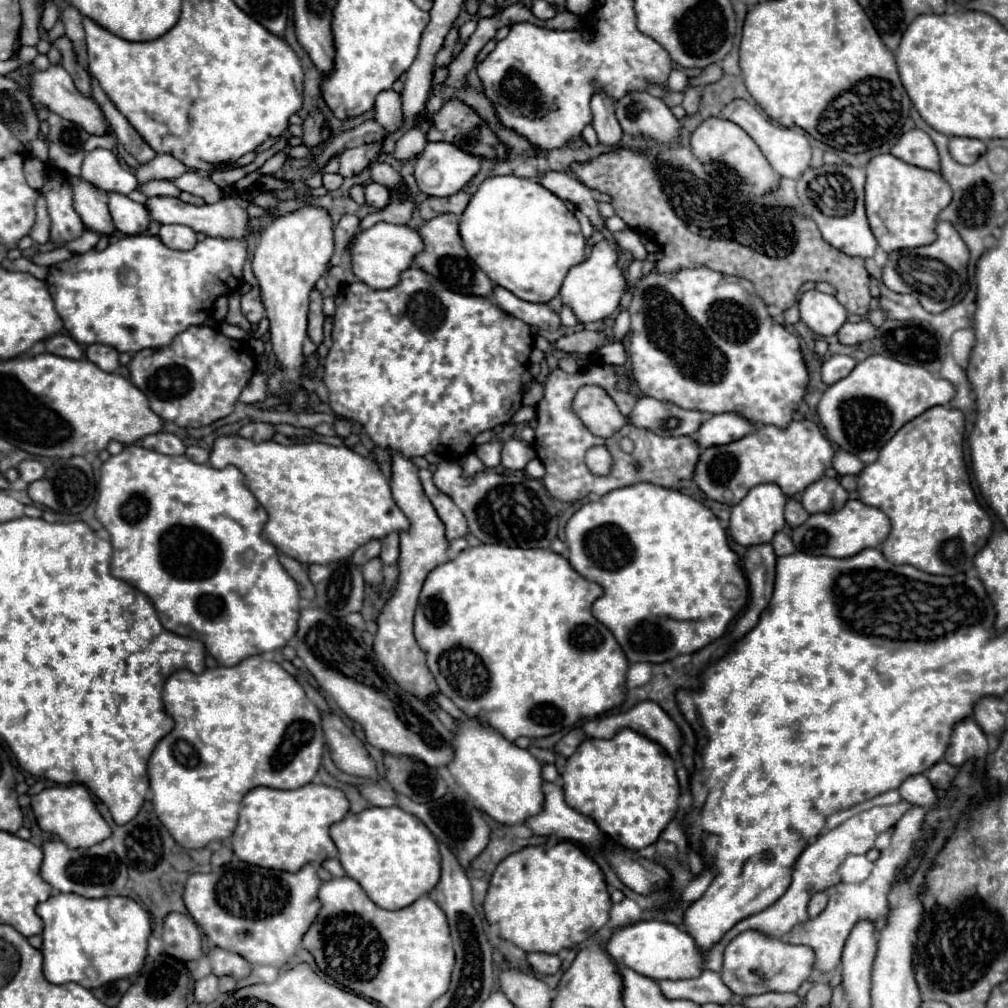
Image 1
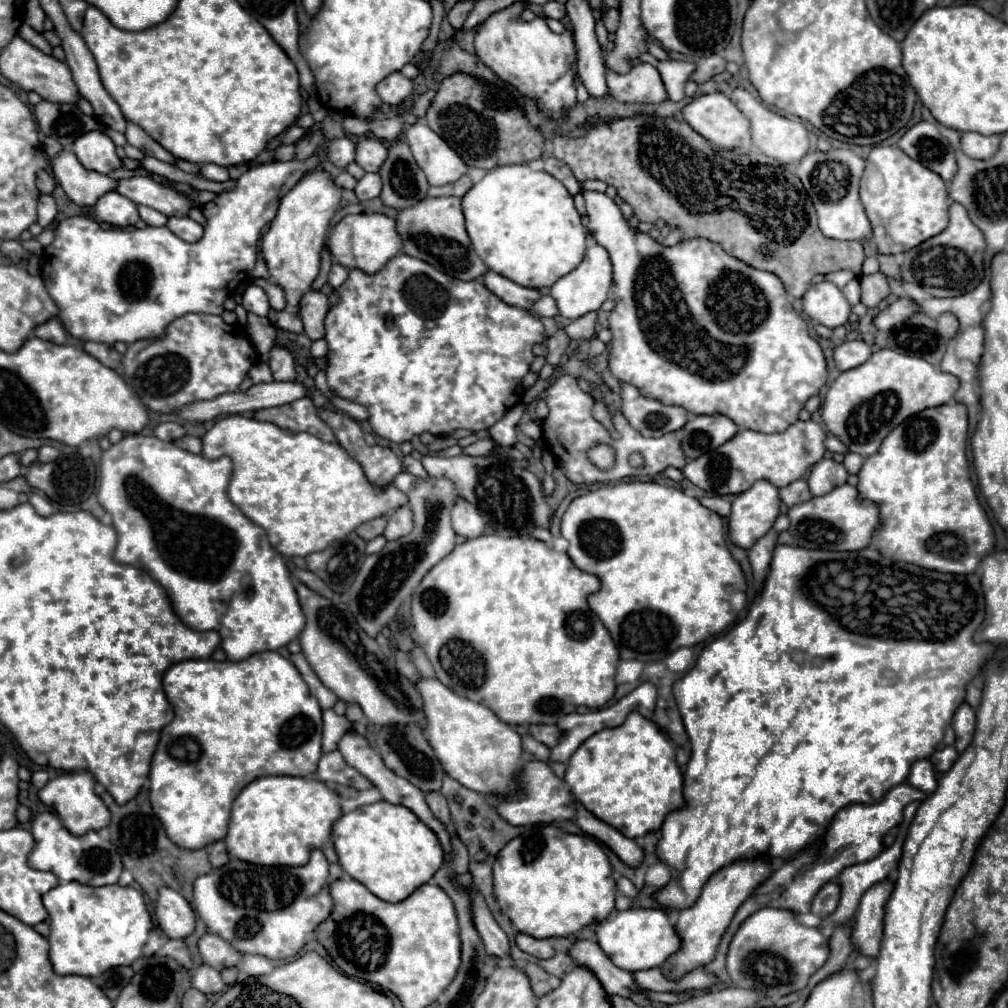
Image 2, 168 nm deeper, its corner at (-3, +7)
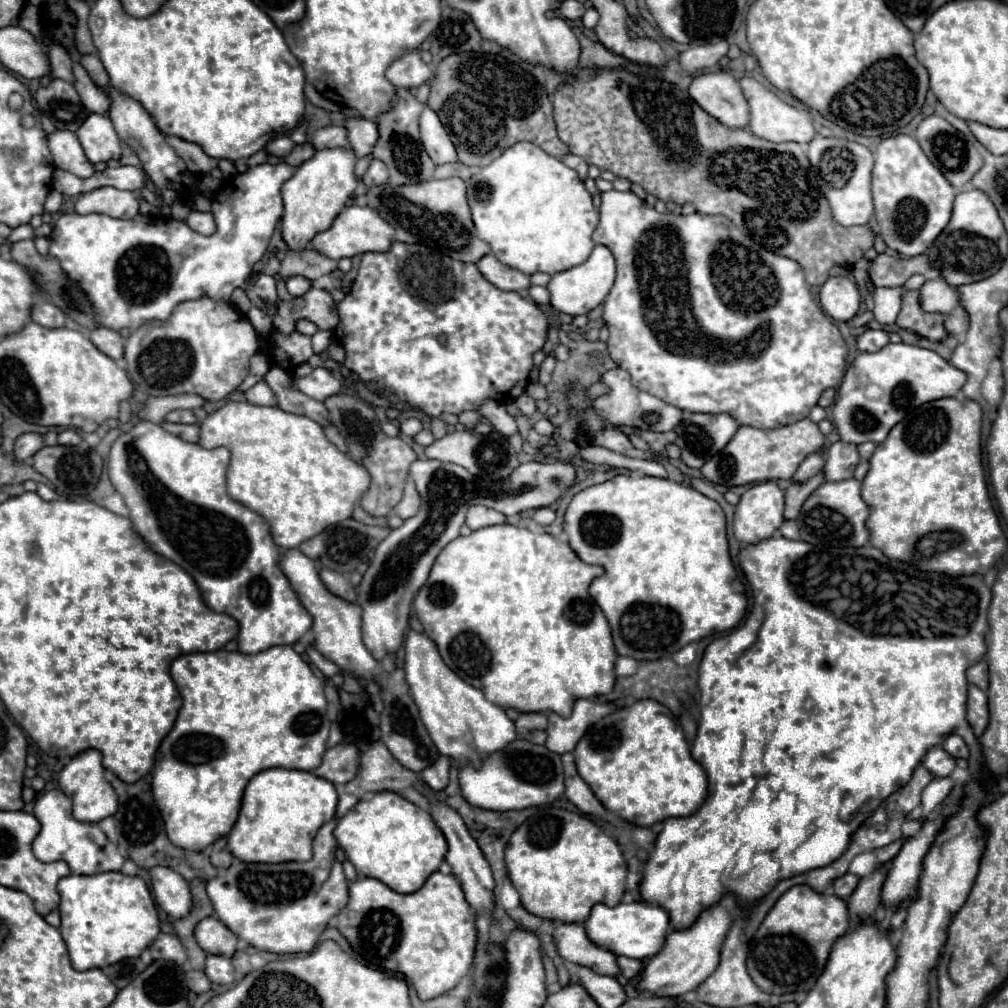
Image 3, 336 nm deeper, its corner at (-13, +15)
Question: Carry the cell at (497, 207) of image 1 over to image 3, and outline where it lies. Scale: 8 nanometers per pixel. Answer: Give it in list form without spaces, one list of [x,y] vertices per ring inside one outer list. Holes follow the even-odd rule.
[[[518,142],[506,148],[502,156],[472,174],[472,178],[466,182],[466,188],[476,236],[490,246],[492,254],[502,264],[524,274],[546,272],[552,276],[582,264],[582,260],[590,256],[594,248],[592,232],[598,224],[598,210],[592,204],[592,194],[572,168],[568,168],[560,158],[544,152],[540,146],[532,142]]]

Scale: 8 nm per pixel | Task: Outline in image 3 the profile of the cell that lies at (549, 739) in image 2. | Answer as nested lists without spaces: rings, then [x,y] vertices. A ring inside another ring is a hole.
[[[540,712],[520,714],[520,716],[514,720],[514,726],[516,726],[518,736],[524,736],[526,732],[536,730],[536,728],[544,730],[544,728],[546,728],[546,714],[540,714]]]

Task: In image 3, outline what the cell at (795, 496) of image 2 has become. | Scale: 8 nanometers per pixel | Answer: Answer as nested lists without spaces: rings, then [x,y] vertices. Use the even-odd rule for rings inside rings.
[[[810,454],[810,456],[806,456],[806,460],[798,466],[798,470],[796,470],[796,474],[792,476],[792,480],[796,480],[796,482],[802,482],[802,480],[808,480],[810,476],[814,476],[814,474],[818,474],[822,468],[824,468],[824,456],[822,454]]]

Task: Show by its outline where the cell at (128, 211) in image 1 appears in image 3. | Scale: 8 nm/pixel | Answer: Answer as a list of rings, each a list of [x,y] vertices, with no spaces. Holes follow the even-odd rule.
[[[112,186],[96,188],[82,194],[76,202],[78,214],[108,214],[112,218],[134,218],[138,214],[138,198],[134,192],[124,192]]]

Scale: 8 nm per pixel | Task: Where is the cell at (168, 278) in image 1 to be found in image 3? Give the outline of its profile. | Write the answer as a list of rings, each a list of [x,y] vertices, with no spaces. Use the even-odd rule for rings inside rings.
[[[260,164],[222,184],[216,192],[218,230],[212,236],[202,236],[184,222],[164,216],[138,214],[130,220],[116,220],[106,214],[62,214],[50,234],[50,256],[58,258],[62,270],[82,284],[82,290],[98,308],[100,324],[106,328],[140,328],[148,320],[166,320],[174,304],[198,296],[214,296],[216,300],[228,302],[232,292],[244,284],[252,266],[262,260],[284,208],[280,186],[294,174],[294,170],[296,168],[288,164]]]

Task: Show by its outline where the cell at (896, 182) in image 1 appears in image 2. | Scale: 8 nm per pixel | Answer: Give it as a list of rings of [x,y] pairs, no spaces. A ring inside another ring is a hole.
[[[876,146],[866,158],[866,170],[860,182],[860,198],[872,222],[878,250],[882,254],[898,254],[910,250],[924,240],[940,234],[948,226],[946,182],[920,162],[904,156],[896,146]]]

